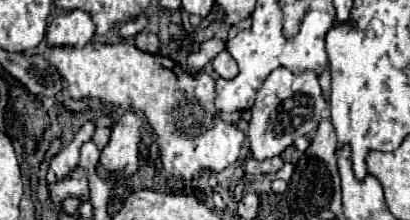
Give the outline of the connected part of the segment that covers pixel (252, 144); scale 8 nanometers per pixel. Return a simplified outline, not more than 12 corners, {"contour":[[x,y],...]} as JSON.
{"contour":[[279,67],[251,107],[253,159],[317,129],[319,79]]}

